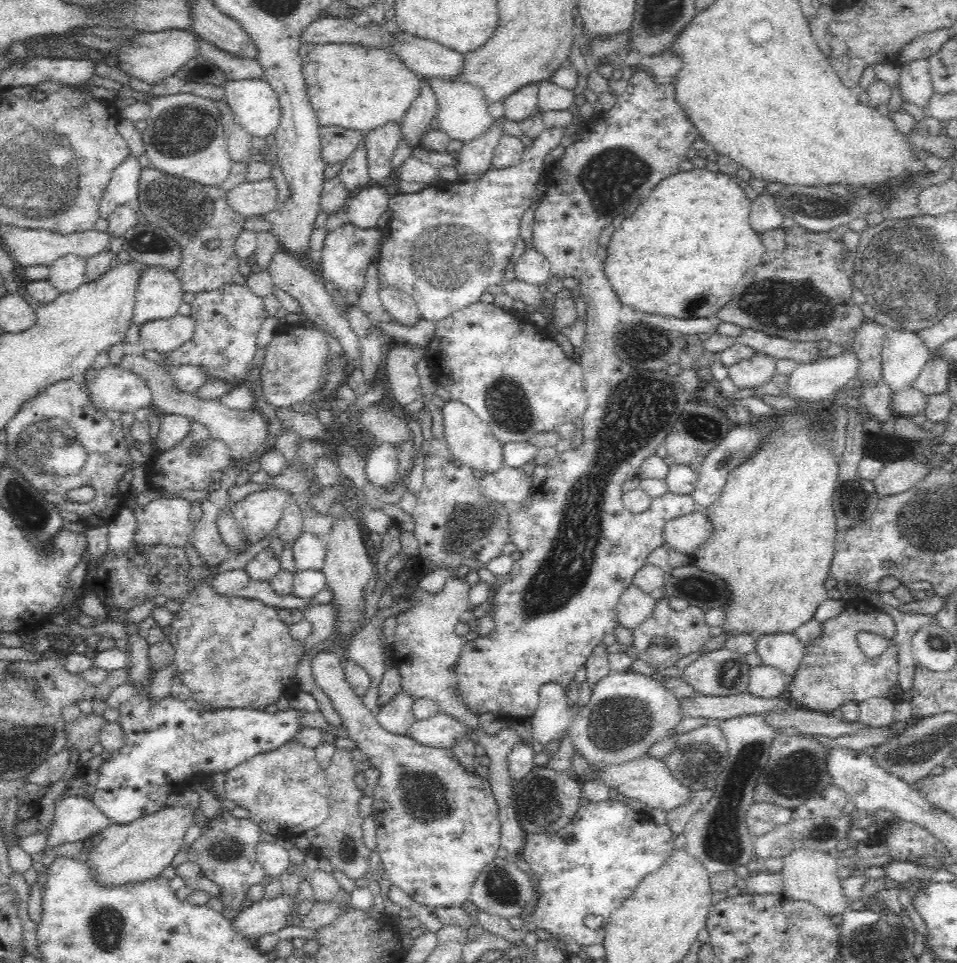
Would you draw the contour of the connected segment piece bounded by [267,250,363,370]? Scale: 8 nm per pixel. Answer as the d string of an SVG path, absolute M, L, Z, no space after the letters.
M278 250L274 254L267 272L271 276L273 287L281 288L284 292L290 294L300 304L301 312L306 318L311 320L316 328L320 329L324 334L328 334L340 344L346 366L350 364L355 369L362 370L363 362L361 361L361 342L359 341L359 336L350 326L346 313L342 312L339 306L336 306L335 302L333 302L333 297L324 288L324 283L316 278L312 268L305 265L293 253L288 253L286 250Z

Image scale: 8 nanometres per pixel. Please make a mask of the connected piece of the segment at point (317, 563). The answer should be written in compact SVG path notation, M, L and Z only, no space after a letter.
M302 532L292 541L295 570L321 570L326 560L326 542L312 533Z

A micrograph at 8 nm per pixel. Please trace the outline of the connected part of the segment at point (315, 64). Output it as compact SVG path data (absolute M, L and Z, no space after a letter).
M318 44L303 58L303 73L309 101L316 111L319 126L340 126L366 134L388 123L402 122L406 111L420 94L420 76L392 52L351 44Z

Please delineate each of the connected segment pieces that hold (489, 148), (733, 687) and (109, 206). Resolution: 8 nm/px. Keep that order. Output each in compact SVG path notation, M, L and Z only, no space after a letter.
M505 116L493 118L492 124L482 136L474 138L468 142L463 142L457 171L459 175L463 174L482 174L490 166L490 160L498 146L500 137L504 134L504 124L508 122Z
M724 647L704 653L681 676L704 696L730 696L747 691L750 669L744 655Z
M129 151L128 156L115 166L108 186L104 190L99 204L100 218L107 219L120 204L134 204L141 170L138 158Z

